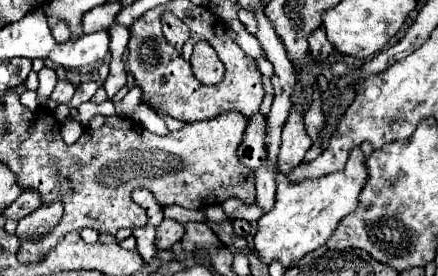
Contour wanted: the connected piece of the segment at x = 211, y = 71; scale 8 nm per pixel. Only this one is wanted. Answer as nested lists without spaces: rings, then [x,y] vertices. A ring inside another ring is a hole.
[[[204,40],[194,44],[194,52],[192,52],[190,64],[192,64],[194,76],[202,84],[218,84],[222,80],[222,76],[224,76],[222,62],[218,60],[214,48],[208,42],[204,42]]]

